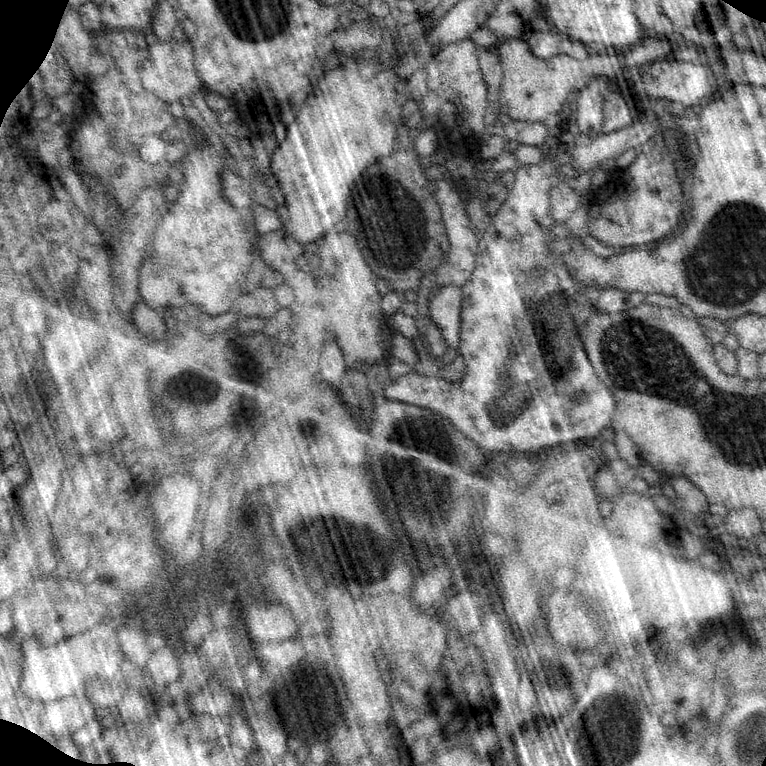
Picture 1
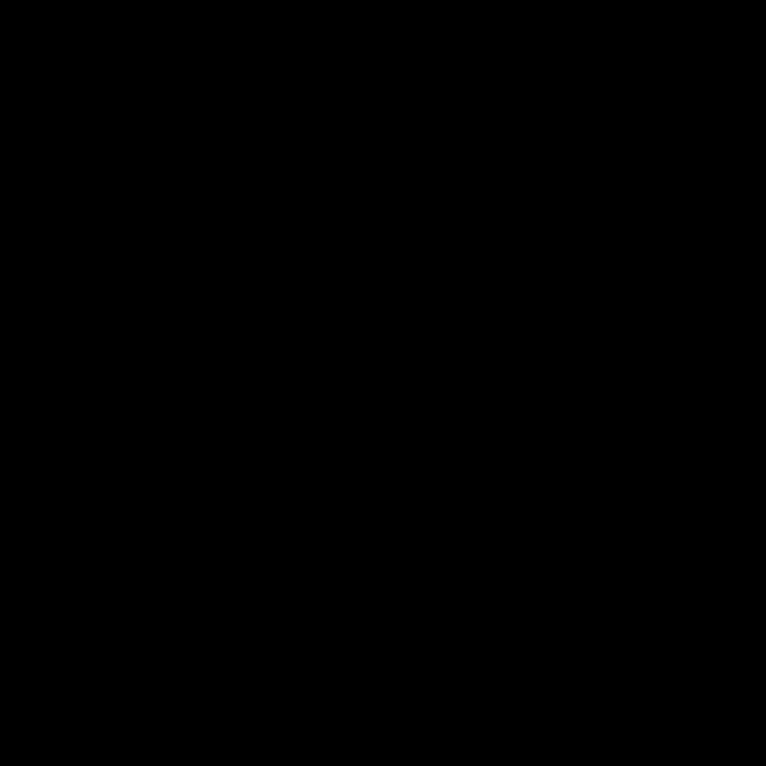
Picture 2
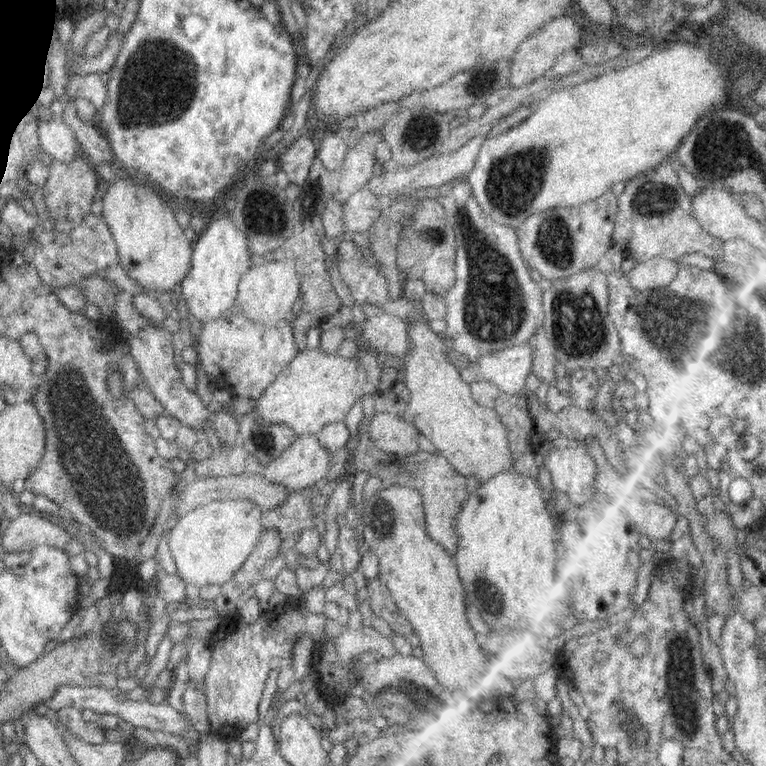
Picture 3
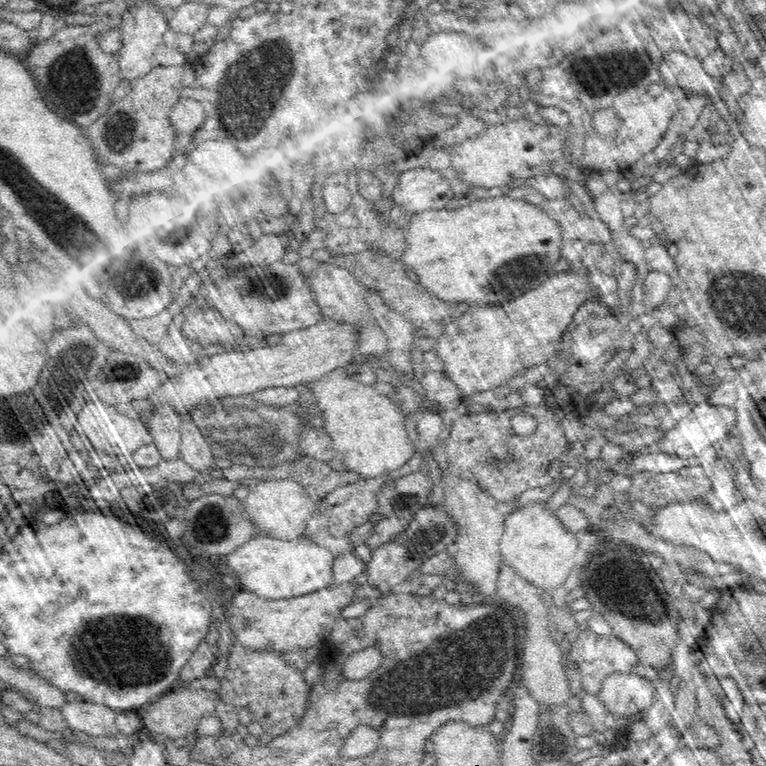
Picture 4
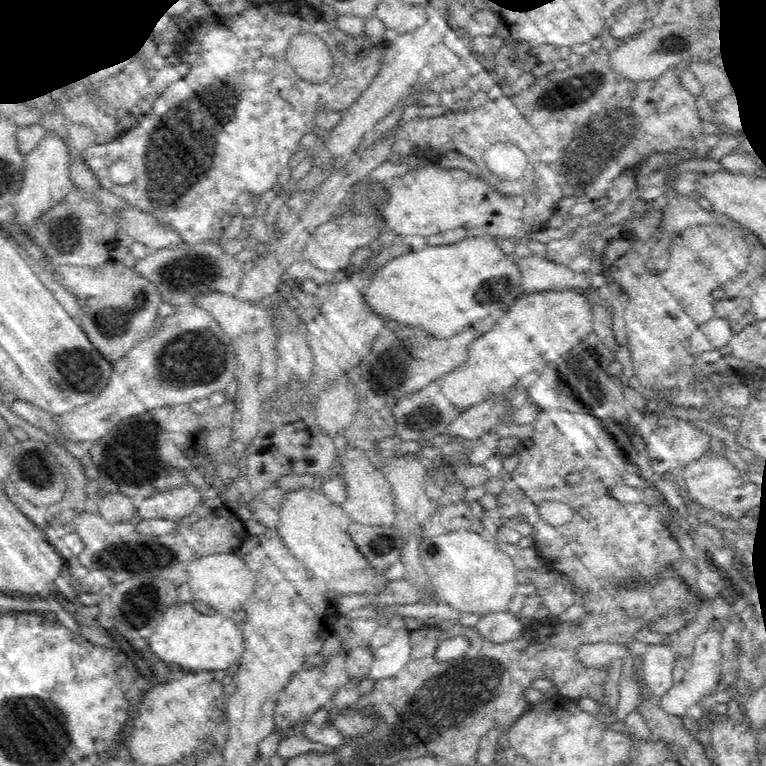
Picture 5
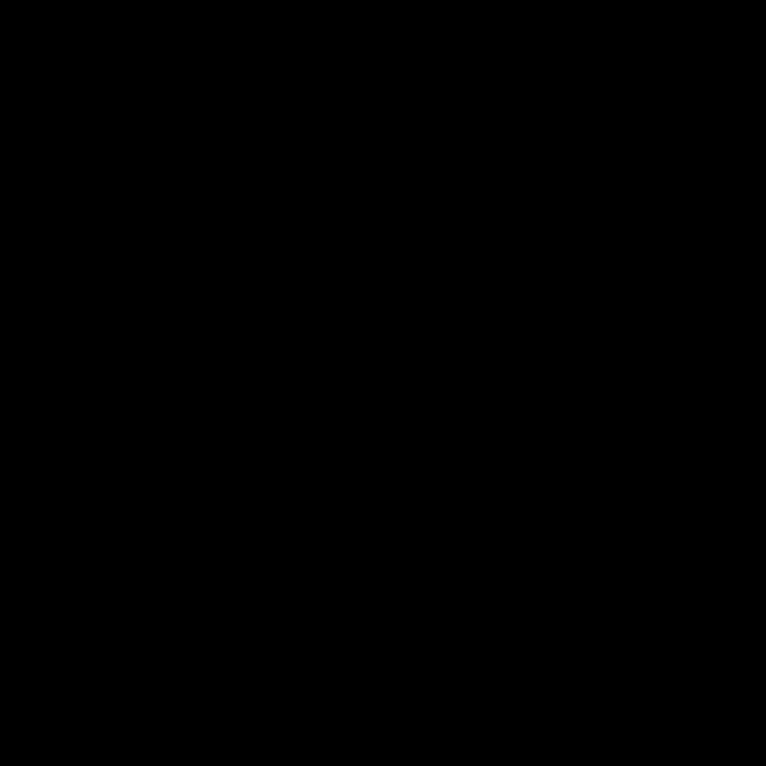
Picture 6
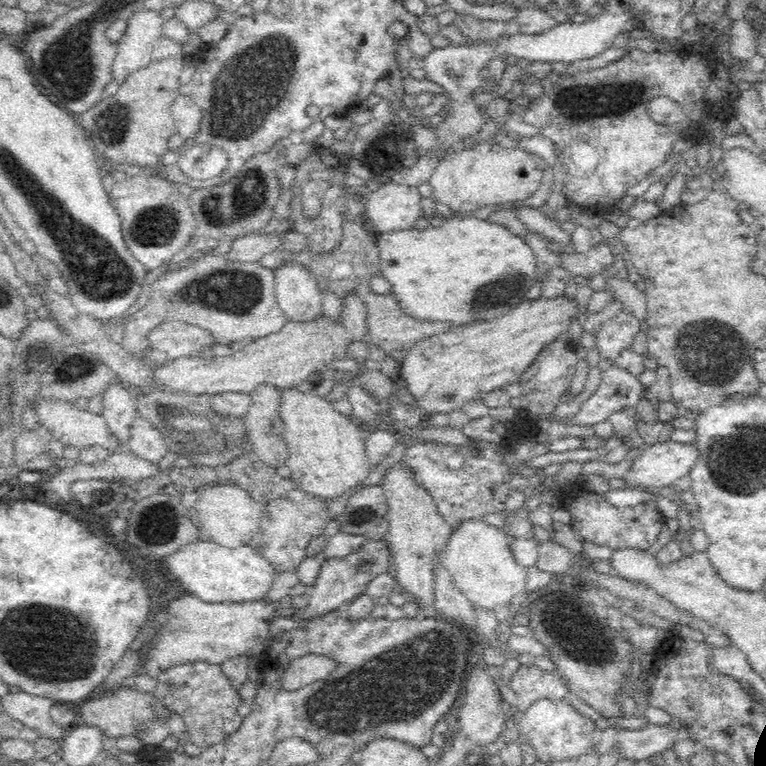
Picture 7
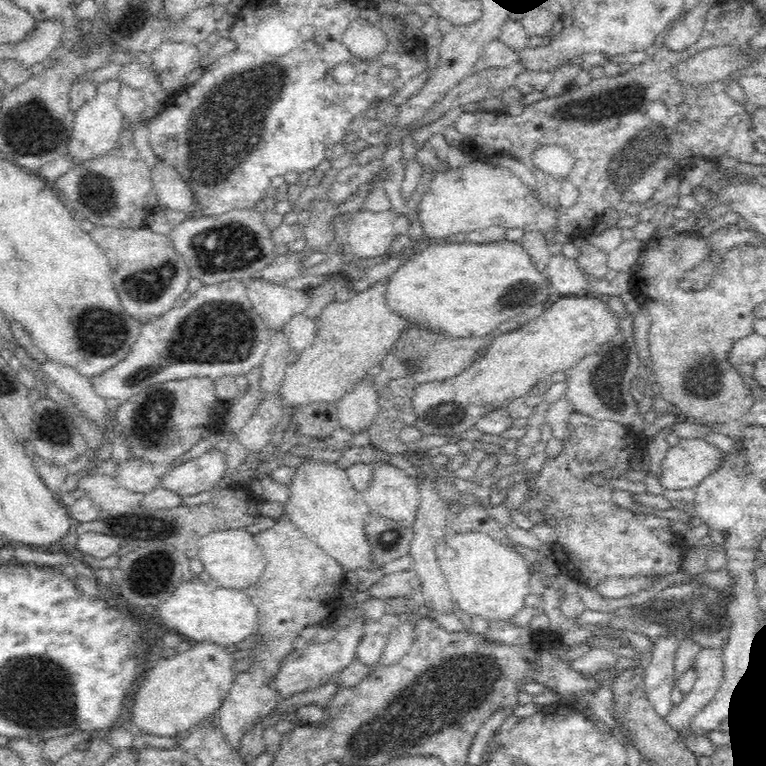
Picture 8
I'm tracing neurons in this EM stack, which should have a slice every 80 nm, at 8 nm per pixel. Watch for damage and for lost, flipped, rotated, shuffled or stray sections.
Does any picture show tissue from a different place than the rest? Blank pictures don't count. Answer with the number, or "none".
1

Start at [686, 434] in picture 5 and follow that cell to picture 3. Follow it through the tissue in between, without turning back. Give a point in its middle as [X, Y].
[299, 743]

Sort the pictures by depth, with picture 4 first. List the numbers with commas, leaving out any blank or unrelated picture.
4, 7, 3, 8, 5

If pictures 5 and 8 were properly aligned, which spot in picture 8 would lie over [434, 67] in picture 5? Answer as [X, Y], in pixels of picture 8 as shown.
[489, 65]

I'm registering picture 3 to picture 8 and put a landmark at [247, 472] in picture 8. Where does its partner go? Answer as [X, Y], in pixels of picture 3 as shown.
[349, 319]

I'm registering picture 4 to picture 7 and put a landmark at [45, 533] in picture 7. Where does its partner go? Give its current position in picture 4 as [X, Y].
[101, 545]

